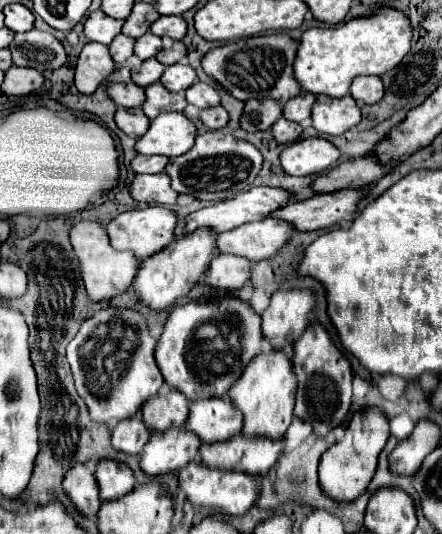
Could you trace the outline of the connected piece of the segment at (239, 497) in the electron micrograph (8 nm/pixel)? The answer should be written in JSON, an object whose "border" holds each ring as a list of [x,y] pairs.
{"border":[[[199,462],[187,464],[183,470],[177,472],[179,484],[185,492],[185,498],[195,506],[209,506],[217,514],[227,514],[227,516],[243,516],[257,500],[259,486],[261,486],[261,476],[249,476],[241,472],[223,472],[223,470],[209,470],[205,466],[199,466]]]}

